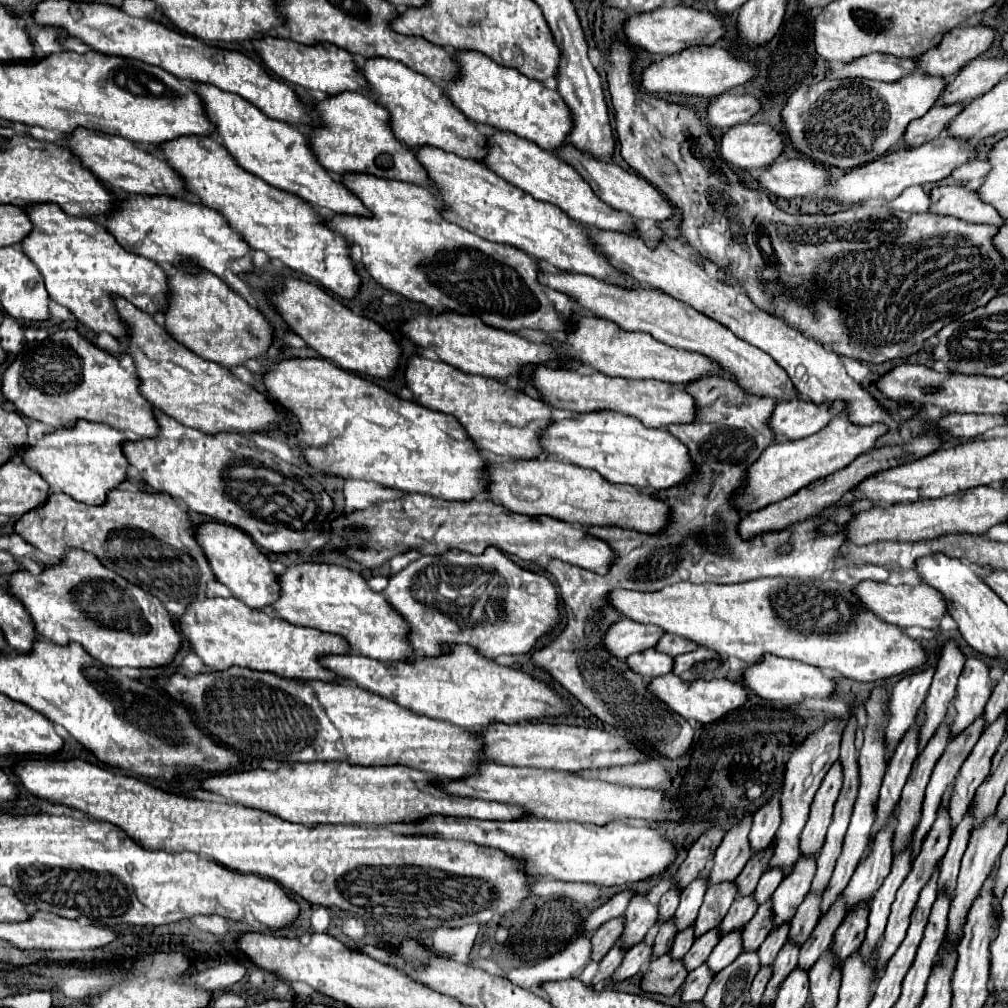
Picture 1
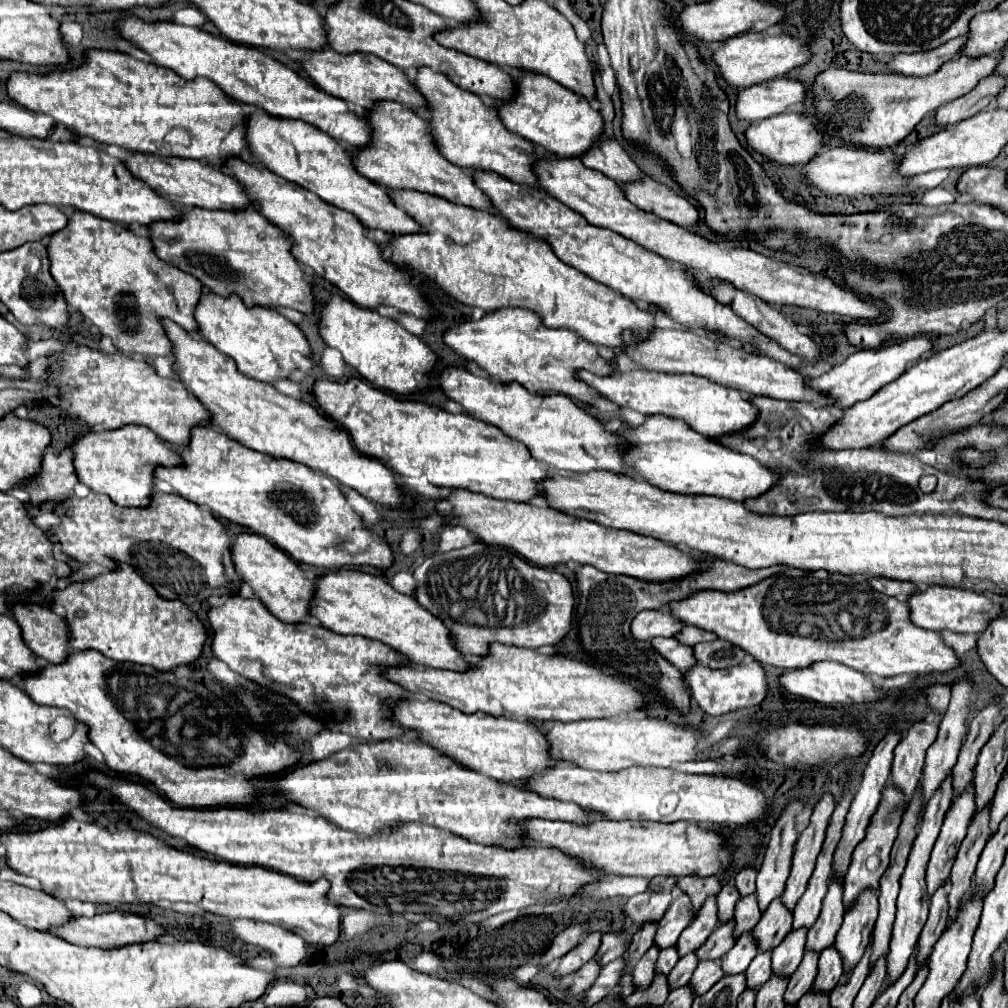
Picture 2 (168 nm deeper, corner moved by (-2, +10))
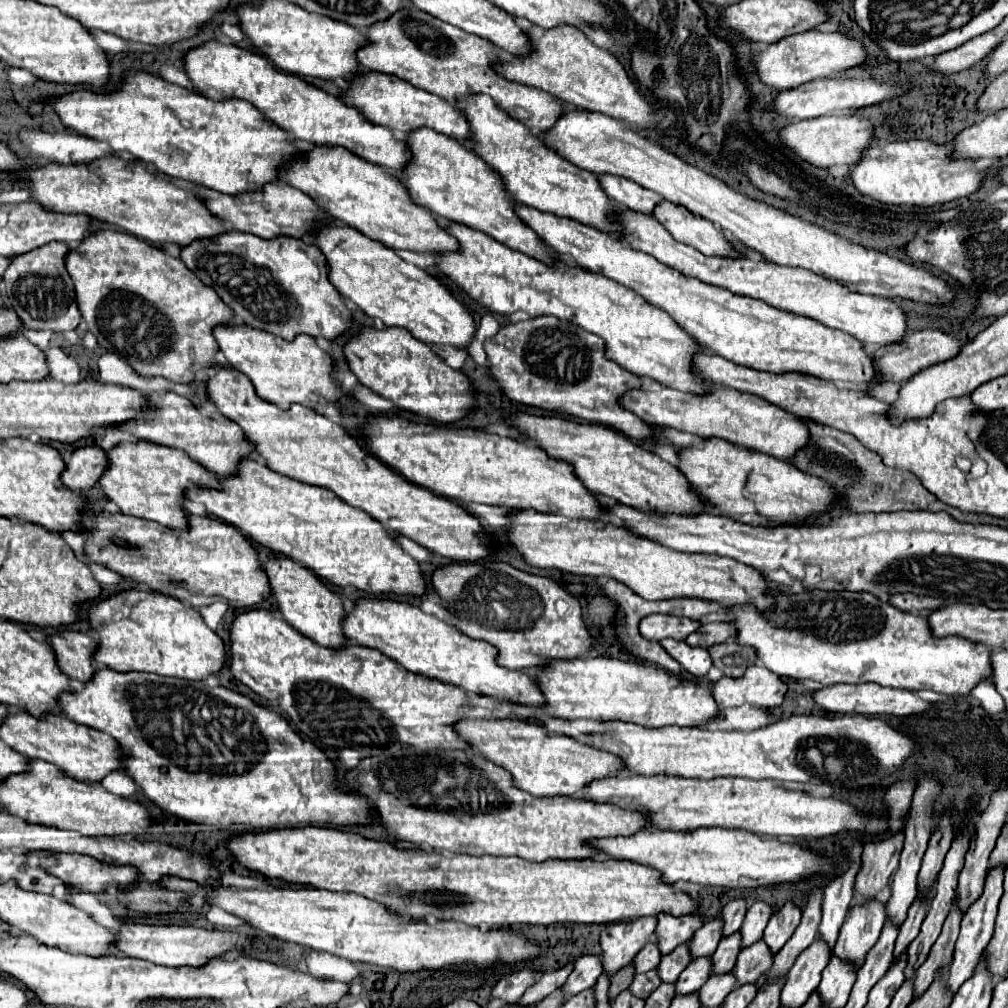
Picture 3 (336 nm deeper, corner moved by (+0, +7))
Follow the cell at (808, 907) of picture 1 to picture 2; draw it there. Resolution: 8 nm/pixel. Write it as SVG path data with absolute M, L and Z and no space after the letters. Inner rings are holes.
M800 927L800 931L790 931L784 937L784 943L780 943L772 951L772 971L774 973L782 973L782 975L790 977L796 971L796 967L800 965L800 959L804 955L806 935L808 935L806 927Z

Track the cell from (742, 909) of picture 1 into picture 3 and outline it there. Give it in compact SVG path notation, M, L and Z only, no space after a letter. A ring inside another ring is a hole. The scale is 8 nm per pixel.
M710 958L692 960L676 982L676 996L696 994L708 976L710 976Z

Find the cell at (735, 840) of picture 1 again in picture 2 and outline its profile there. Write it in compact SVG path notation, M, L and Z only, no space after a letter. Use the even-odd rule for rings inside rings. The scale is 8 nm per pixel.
M686 875L684 879L678 879L678 887L692 897L692 907L694 911L698 911L708 895L714 895L720 891L722 883L720 883L720 875L714 875L708 879L696 879L696 875Z

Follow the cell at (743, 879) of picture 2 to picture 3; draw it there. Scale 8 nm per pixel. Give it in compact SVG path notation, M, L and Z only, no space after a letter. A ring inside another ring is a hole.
M738 898L738 900L732 900L730 904L726 904L722 910L722 922L724 922L722 936L732 936L734 932L738 932L742 926L744 914L746 914L746 900Z

